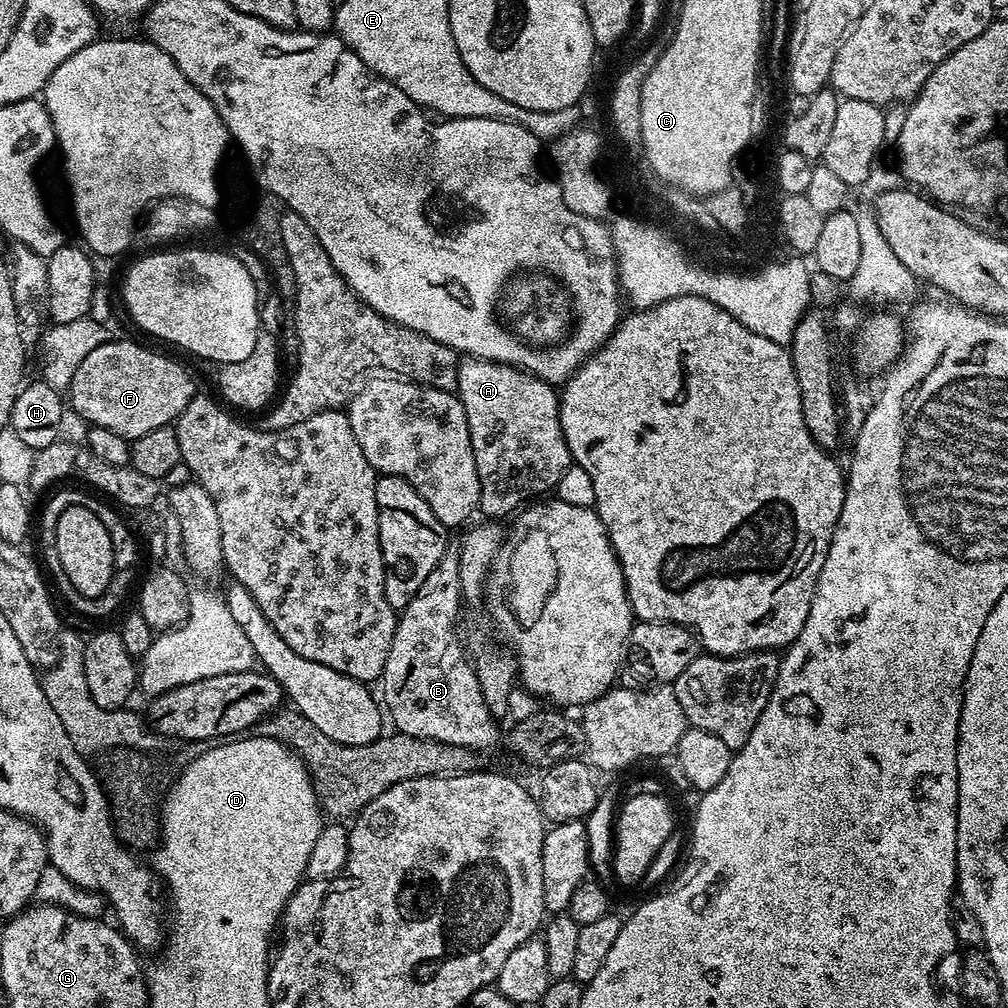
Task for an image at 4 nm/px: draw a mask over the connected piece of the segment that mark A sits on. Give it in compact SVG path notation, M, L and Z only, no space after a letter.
M464 356L457 363L456 369L458 382L455 393L466 410L466 426L470 430L474 462L478 466L478 512L489 521L500 522L503 516L511 517L521 506L551 493L558 478L562 478L562 474L566 474L568 467L574 463L560 421L560 397L553 385L513 364L499 364L493 360L479 360L477 356Z

